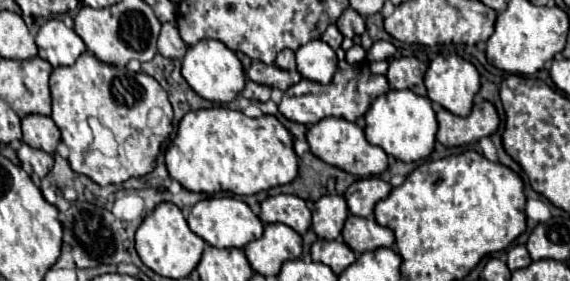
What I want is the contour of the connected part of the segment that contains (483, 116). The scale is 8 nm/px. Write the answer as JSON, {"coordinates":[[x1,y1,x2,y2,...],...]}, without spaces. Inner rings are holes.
{"coordinates":[[478,99,472,107,472,113,466,117,452,115,444,107,434,105,438,119,436,141,444,147,460,147,468,143,476,143,480,137,492,135,498,129,498,113,490,101]]}

